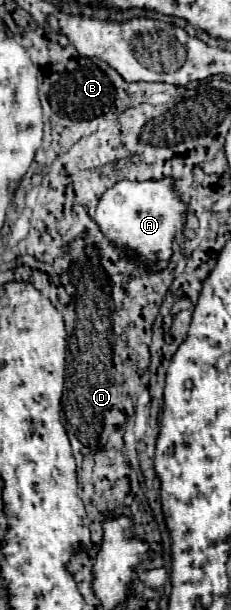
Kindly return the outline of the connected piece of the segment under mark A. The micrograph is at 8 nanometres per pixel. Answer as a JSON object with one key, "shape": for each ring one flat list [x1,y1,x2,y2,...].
{"shape":[[173,179,161,181,119,181,113,185,99,201,95,221,107,239,115,245,131,249,139,259,147,261,151,271,165,269,169,257,173,255,171,245,177,235,185,227,185,203,175,195]]}

